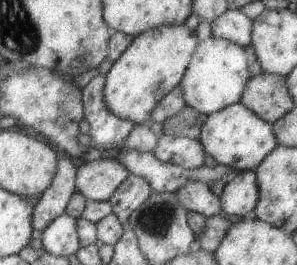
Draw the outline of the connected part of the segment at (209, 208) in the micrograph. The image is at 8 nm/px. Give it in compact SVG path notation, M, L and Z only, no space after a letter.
M187 181L185 185L177 187L174 193L186 211L202 214L205 218L221 212L220 198L202 182Z

